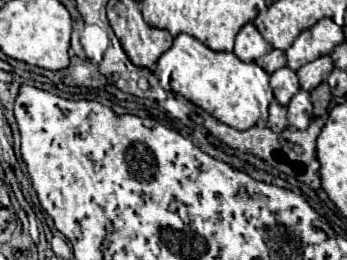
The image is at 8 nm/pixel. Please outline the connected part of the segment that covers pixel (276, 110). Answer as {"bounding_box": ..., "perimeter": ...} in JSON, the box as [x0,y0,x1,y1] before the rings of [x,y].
{"bounding_box":[267,101,287,133],"perimeter":[[[273,101],[269,105],[269,117],[267,117],[267,127],[275,133],[281,133],[287,127],[287,109]]]}

